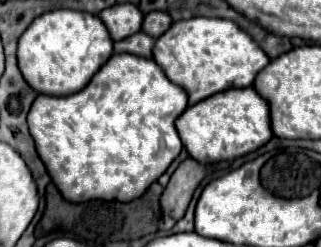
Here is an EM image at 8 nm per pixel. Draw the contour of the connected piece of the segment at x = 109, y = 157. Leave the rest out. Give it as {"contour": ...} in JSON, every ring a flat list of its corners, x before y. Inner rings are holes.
{"contour":[[114,53,82,91,66,97,38,95,28,115,28,127,36,141,38,155,64,199,72,203,84,203,90,199,132,201,140,197,180,155,182,141,176,133,174,121,186,107,188,93,172,83,154,59]]}

